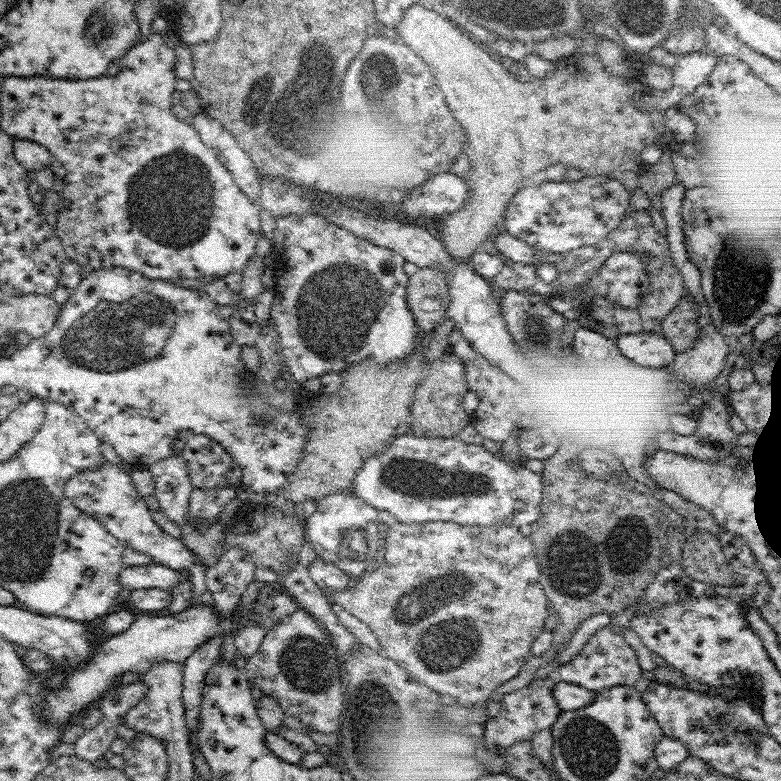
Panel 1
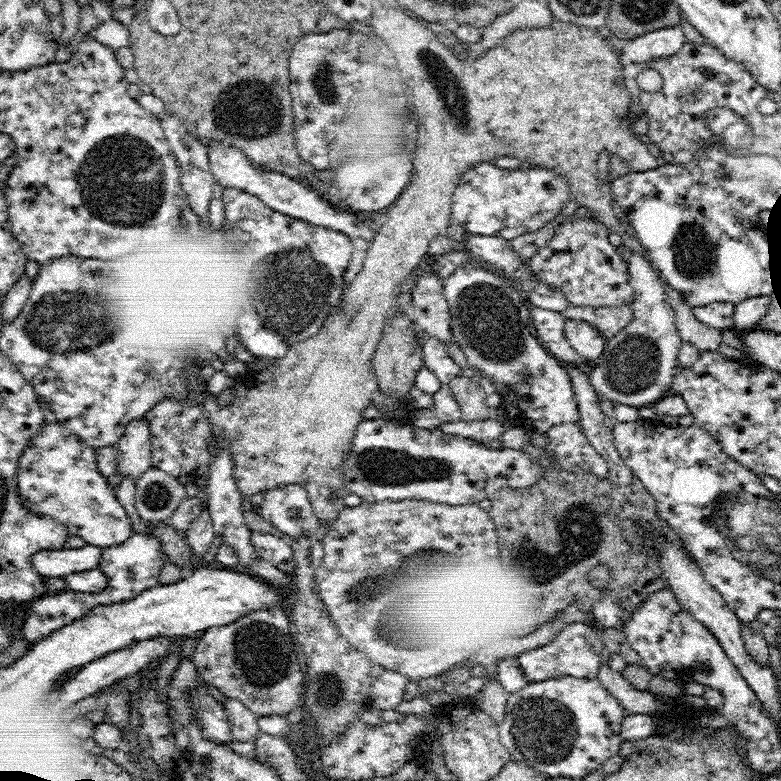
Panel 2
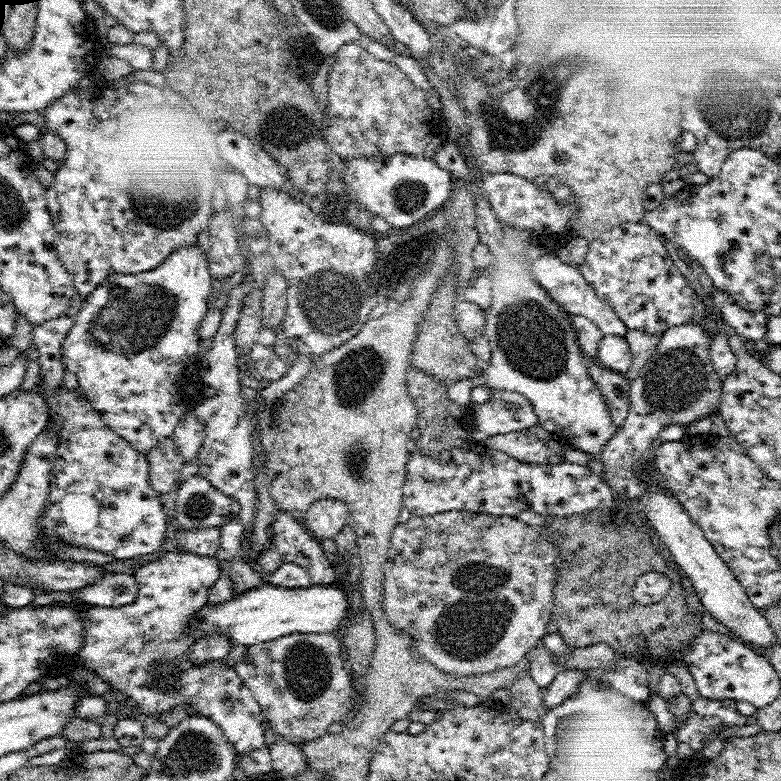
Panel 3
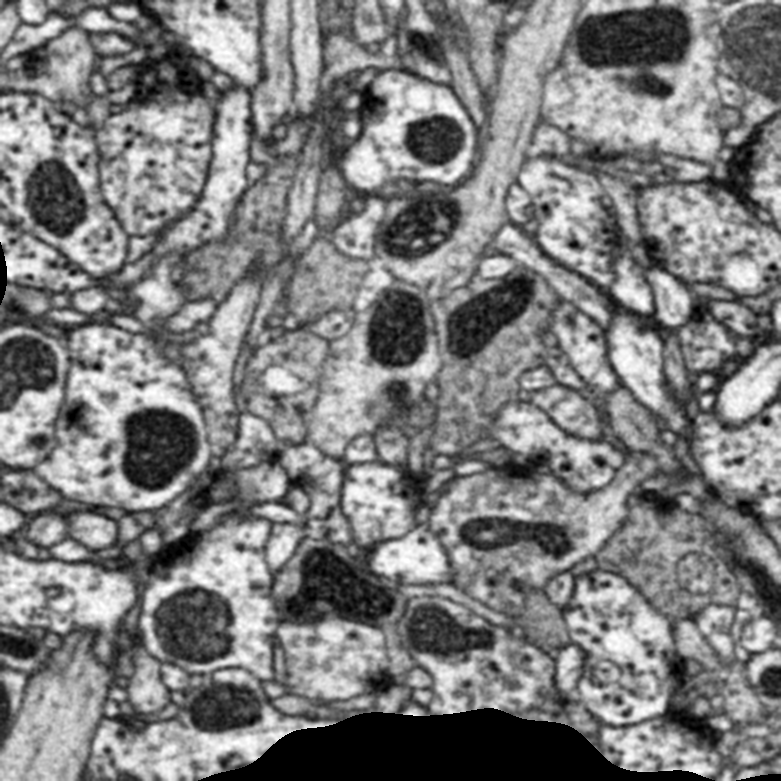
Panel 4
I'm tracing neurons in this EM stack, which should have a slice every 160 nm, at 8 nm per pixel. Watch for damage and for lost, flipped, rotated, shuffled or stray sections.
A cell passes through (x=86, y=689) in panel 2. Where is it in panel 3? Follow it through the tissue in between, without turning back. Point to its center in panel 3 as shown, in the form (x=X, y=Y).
(x=215, y=648)

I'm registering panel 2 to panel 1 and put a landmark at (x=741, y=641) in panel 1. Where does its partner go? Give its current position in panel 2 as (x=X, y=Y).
(x=697, y=625)

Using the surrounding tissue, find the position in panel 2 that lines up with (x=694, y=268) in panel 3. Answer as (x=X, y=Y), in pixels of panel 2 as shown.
(x=649, y=252)

